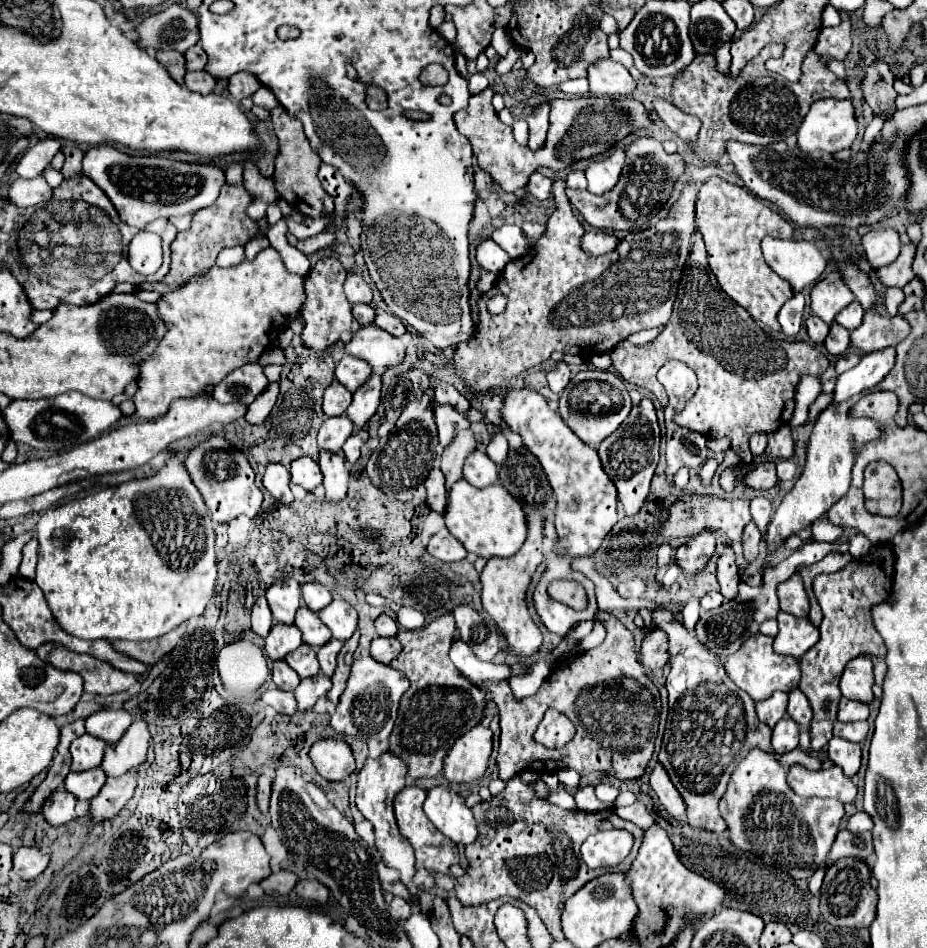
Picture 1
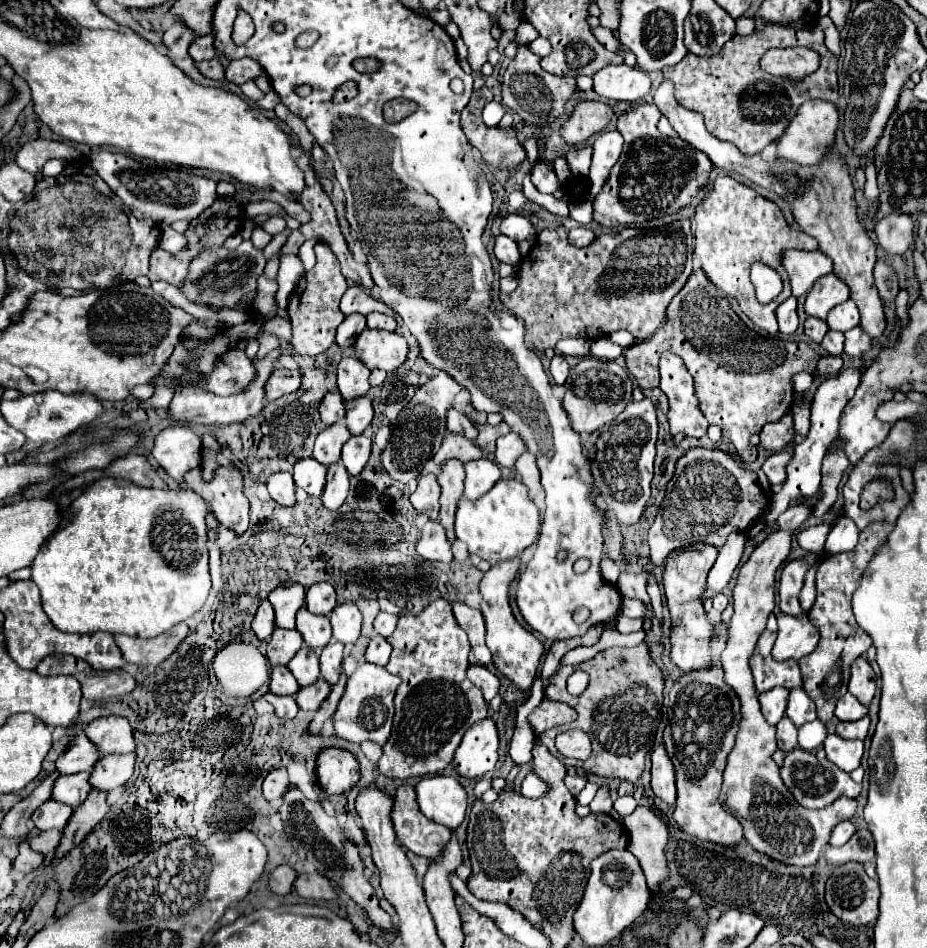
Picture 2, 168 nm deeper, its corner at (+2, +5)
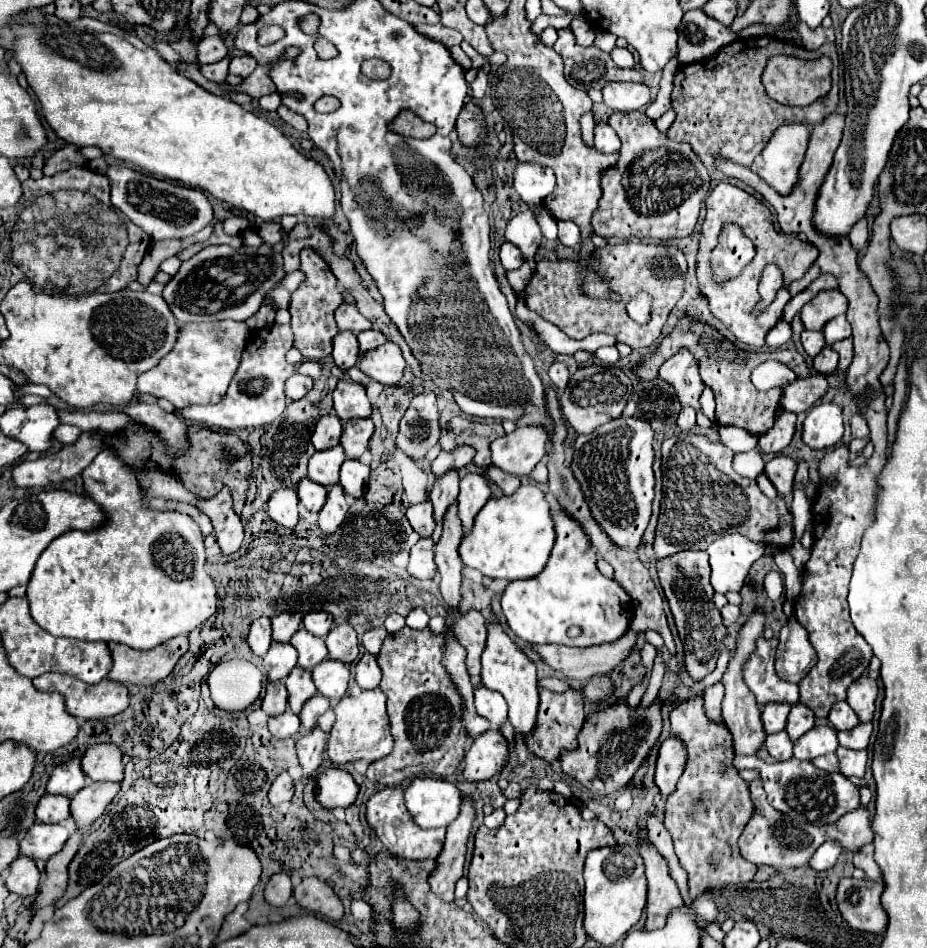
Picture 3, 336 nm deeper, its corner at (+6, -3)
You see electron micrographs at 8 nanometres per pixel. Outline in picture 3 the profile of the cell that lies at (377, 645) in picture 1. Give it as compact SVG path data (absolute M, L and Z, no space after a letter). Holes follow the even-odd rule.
M365 652L355 666L355 680L363 690L373 690L381 682L381 668L377 656Z

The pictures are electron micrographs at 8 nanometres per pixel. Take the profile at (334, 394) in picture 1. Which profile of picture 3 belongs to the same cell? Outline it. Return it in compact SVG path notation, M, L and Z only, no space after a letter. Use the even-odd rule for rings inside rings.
M331 414L317 420L311 442L317 450L325 450L339 444L339 436L341 436L341 420L335 414Z

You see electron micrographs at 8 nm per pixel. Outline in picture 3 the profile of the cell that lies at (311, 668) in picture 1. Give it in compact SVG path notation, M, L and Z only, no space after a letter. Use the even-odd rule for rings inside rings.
M295 666L291 670L291 674L287 676L285 680L287 684L287 690L289 690L289 706L295 714L301 712L301 706L315 694L315 684L313 684L313 678L311 678L311 672L301 668L301 666Z

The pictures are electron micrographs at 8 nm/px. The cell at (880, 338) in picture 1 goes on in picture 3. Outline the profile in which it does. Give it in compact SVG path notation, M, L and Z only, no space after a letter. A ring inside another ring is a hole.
M845 338L837 344L833 344L833 350L837 350L839 354L839 370L847 370L853 362L853 340Z

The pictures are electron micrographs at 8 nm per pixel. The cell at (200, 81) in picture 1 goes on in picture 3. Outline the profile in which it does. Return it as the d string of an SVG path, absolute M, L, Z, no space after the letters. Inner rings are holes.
M223 58L215 64L207 64L207 66L201 66L201 74L211 80L211 82L217 82L217 84L223 84L225 78L227 78L227 66L229 66L229 58Z

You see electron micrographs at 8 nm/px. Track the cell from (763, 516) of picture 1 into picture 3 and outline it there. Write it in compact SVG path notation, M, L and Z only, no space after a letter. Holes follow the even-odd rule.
M753 448L749 452L743 452L743 454L737 454L735 460L733 460L733 466L735 466L735 472L741 474L741 476L749 476L749 478L757 478L761 472L763 472L763 456L761 456L761 450L759 448Z

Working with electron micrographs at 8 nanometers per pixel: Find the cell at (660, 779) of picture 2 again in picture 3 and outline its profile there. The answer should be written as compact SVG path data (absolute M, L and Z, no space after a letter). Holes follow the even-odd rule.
M671 736L659 748L655 770L655 784L663 796L669 796L675 790L677 780L683 774L683 768L685 768L685 746L681 746L681 742Z

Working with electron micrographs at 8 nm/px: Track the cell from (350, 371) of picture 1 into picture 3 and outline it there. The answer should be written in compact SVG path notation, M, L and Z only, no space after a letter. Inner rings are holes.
M341 378L333 392L333 402L335 402L335 412L343 422L351 418L371 416L371 404L365 396L365 386L359 382Z

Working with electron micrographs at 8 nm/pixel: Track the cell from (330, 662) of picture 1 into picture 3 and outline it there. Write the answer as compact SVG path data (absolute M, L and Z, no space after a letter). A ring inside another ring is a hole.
M327 658L321 664L317 664L311 672L313 672L313 682L323 696L327 696L333 702L345 696L349 686L349 668L345 664Z

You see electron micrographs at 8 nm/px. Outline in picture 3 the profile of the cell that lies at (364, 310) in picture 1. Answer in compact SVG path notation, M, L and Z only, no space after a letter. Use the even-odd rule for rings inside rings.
M339 332L333 338L333 360L341 368L351 368L355 366L359 358L359 342L353 332Z

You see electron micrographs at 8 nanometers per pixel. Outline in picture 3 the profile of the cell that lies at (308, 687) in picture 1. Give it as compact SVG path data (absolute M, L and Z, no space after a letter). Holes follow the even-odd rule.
M317 692L313 698L309 698L309 700L303 704L303 710L299 712L301 726L303 726L305 730L311 730L311 728L317 724L317 718L319 718L329 706L331 706L329 700Z

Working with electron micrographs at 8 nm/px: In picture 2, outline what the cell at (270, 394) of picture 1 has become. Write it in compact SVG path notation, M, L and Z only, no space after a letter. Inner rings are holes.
M277 368L269 380L267 380L267 398L269 400L277 400L289 392L295 392L301 386L301 372L299 370L285 370L285 368Z

